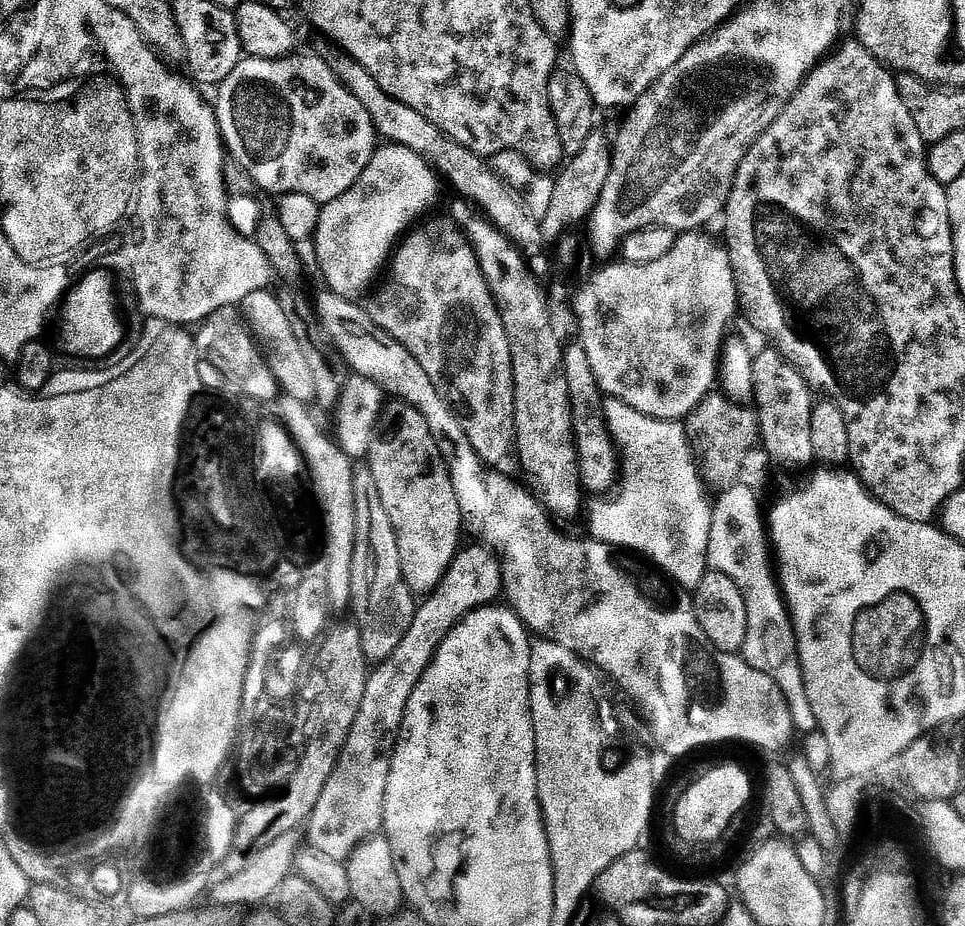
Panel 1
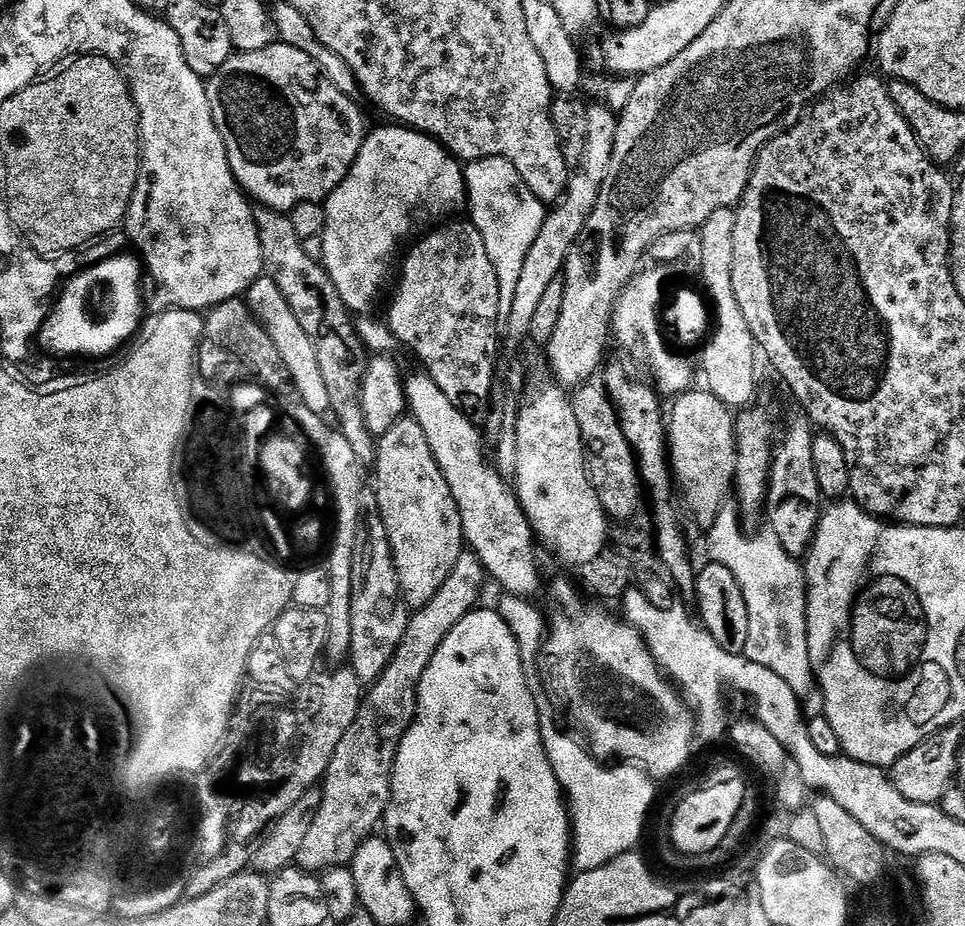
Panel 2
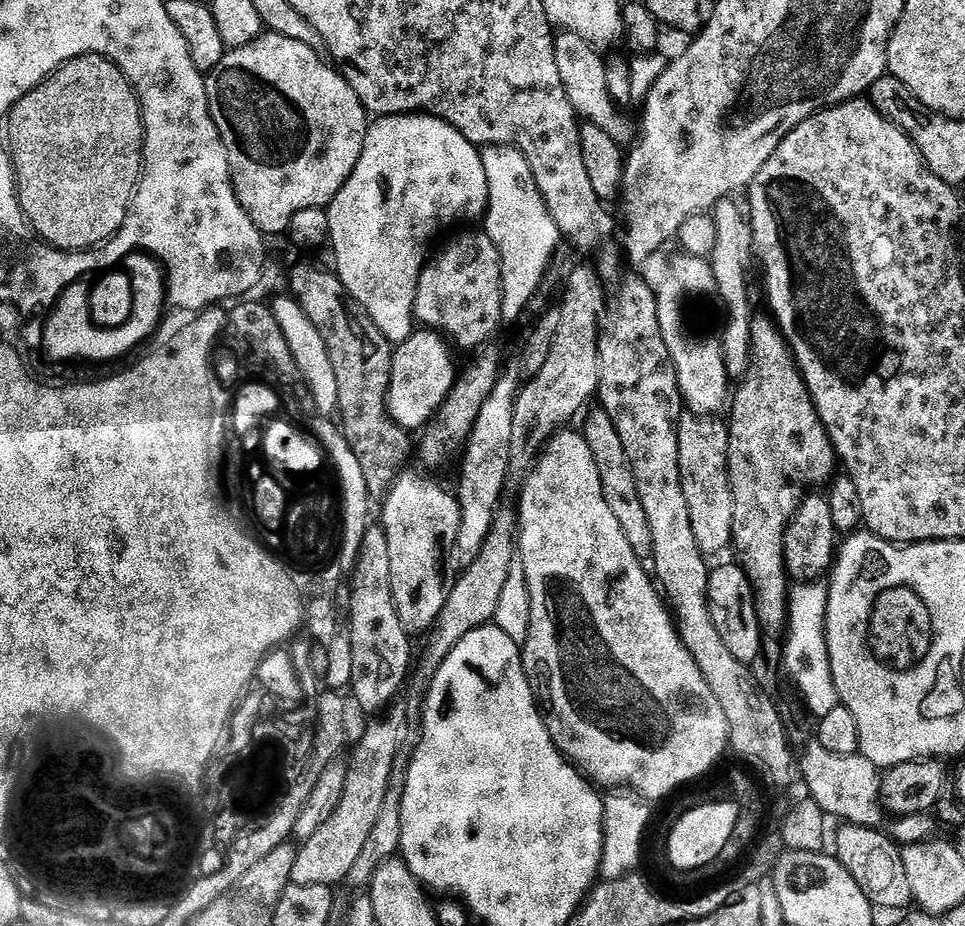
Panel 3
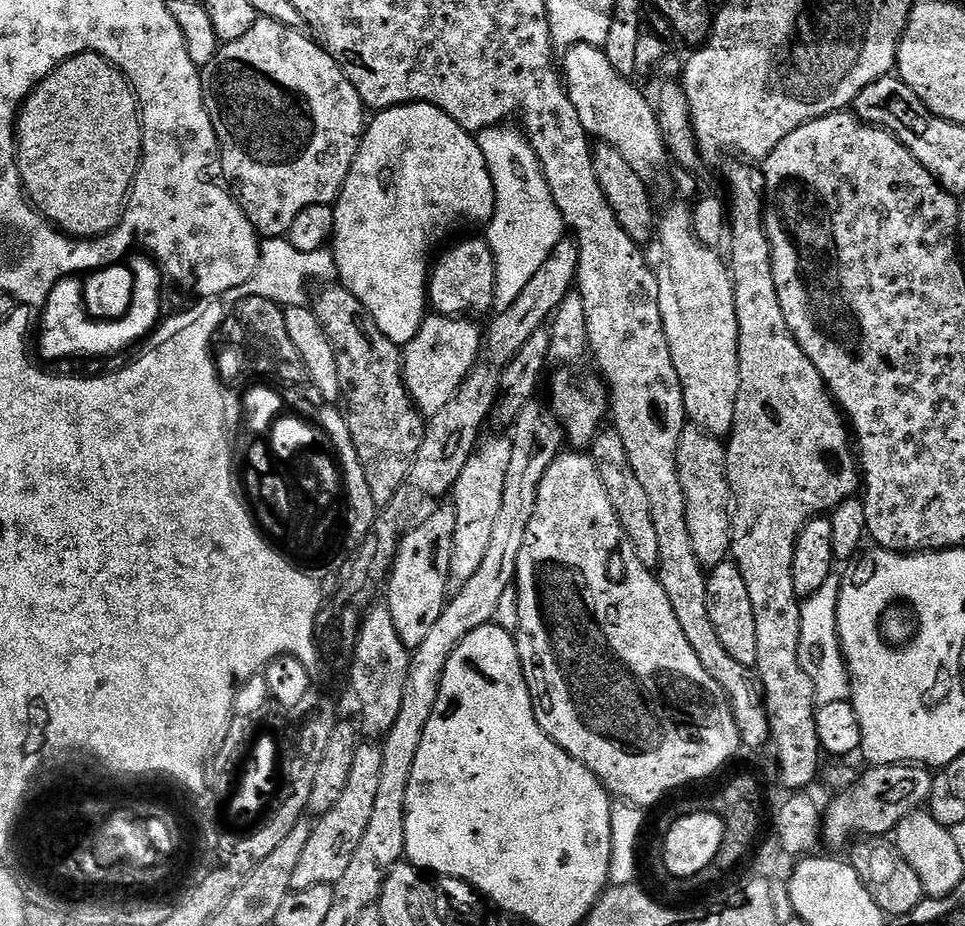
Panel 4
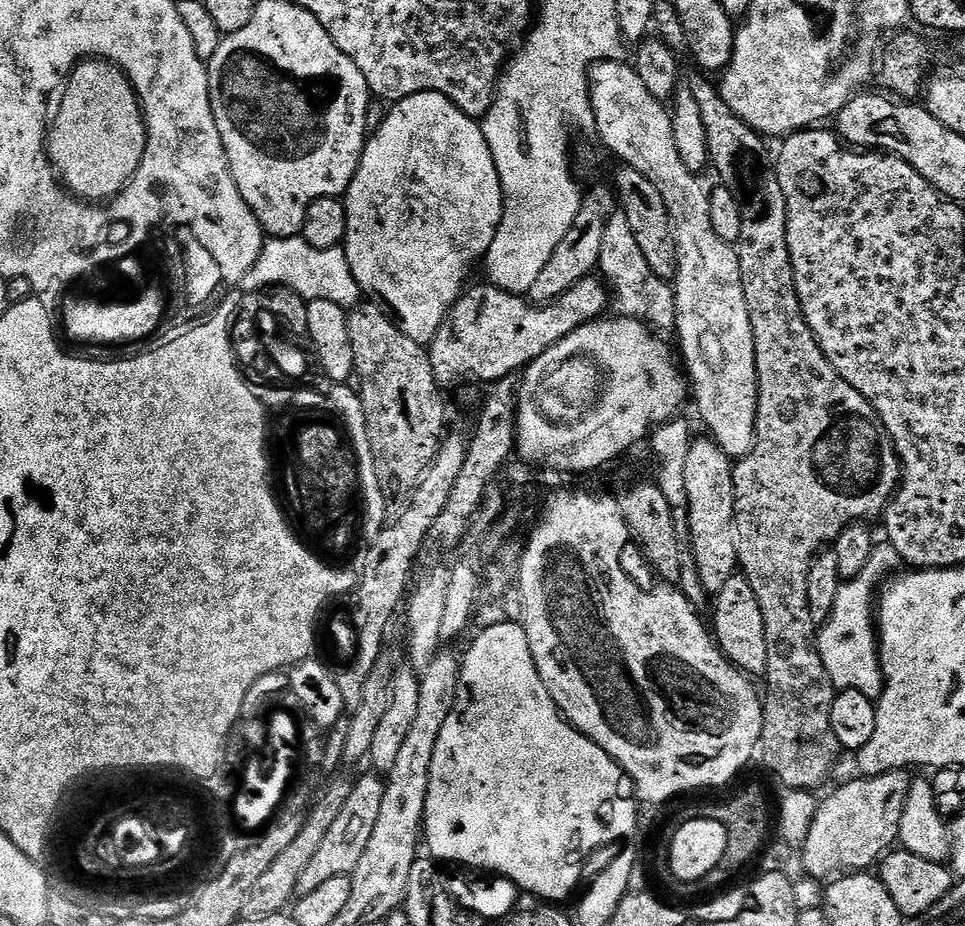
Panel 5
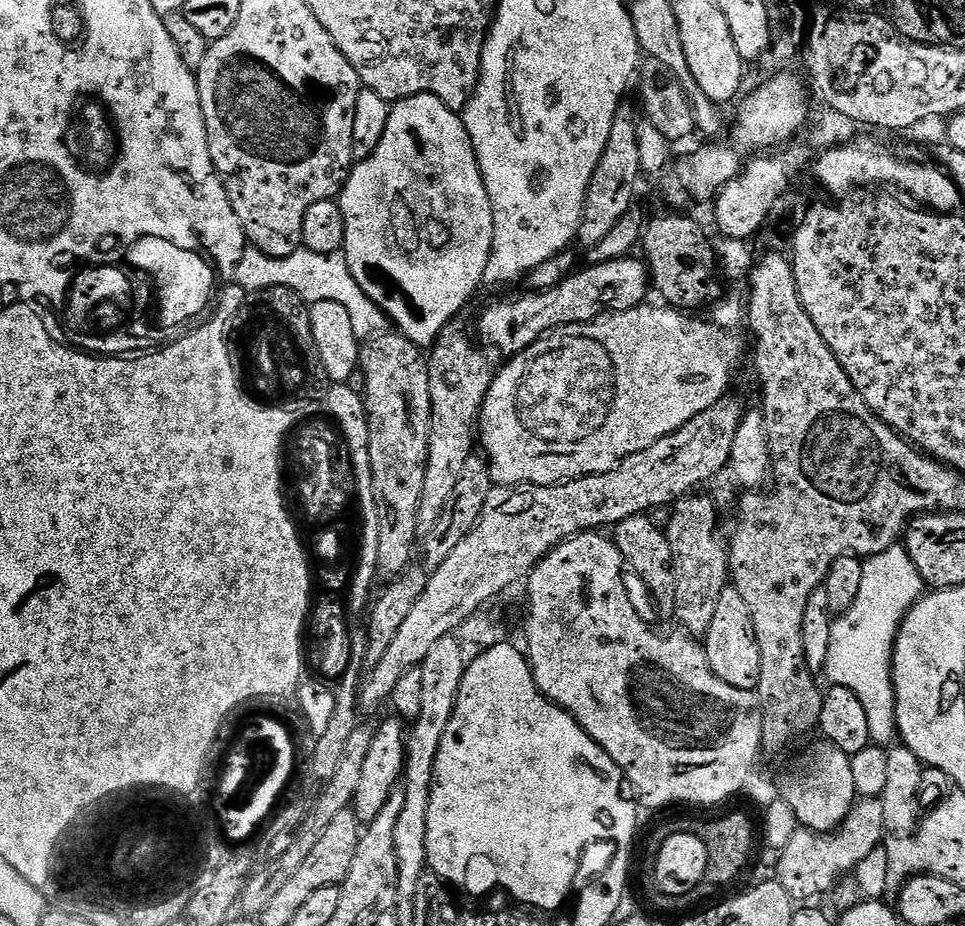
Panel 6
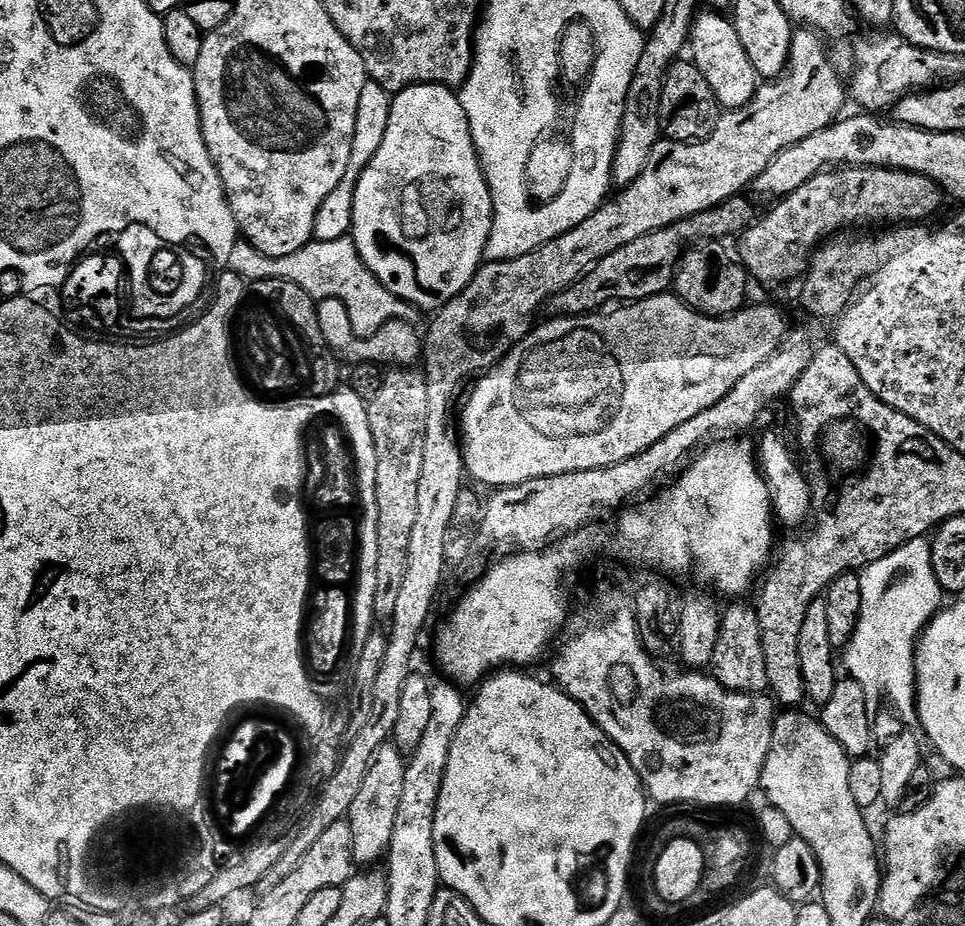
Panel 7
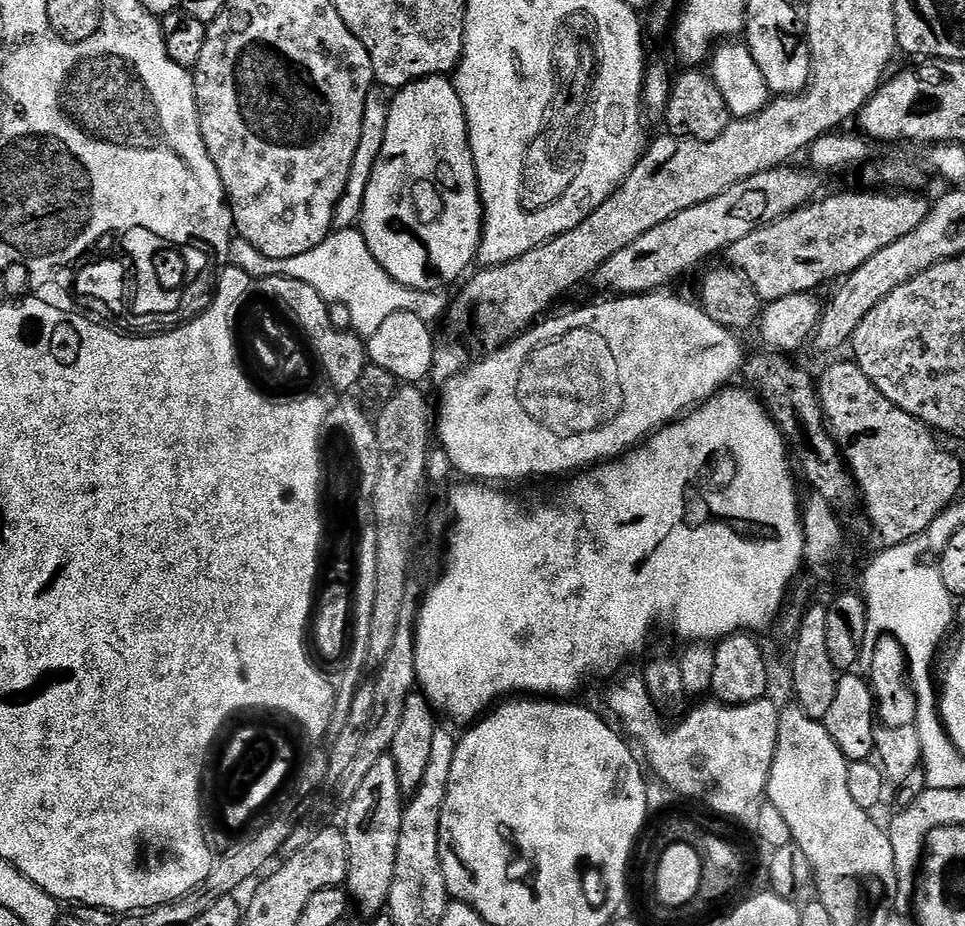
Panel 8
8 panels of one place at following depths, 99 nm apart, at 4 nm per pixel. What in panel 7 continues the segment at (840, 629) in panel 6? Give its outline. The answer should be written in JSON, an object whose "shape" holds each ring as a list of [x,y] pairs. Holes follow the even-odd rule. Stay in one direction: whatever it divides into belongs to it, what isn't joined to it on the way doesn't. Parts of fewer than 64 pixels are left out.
{"shape":[[[927,537],[912,539],[910,542],[892,551],[874,565],[877,572],[876,593],[872,596],[872,588],[865,586],[862,590],[862,610],[860,626],[852,636],[842,656],[842,668],[851,679],[856,680],[869,698],[885,696],[898,710],[904,720],[915,721],[918,716],[918,677],[916,674],[916,650],[919,639],[923,635],[929,621],[941,611],[944,602],[944,591],[934,574],[931,541]]]}

